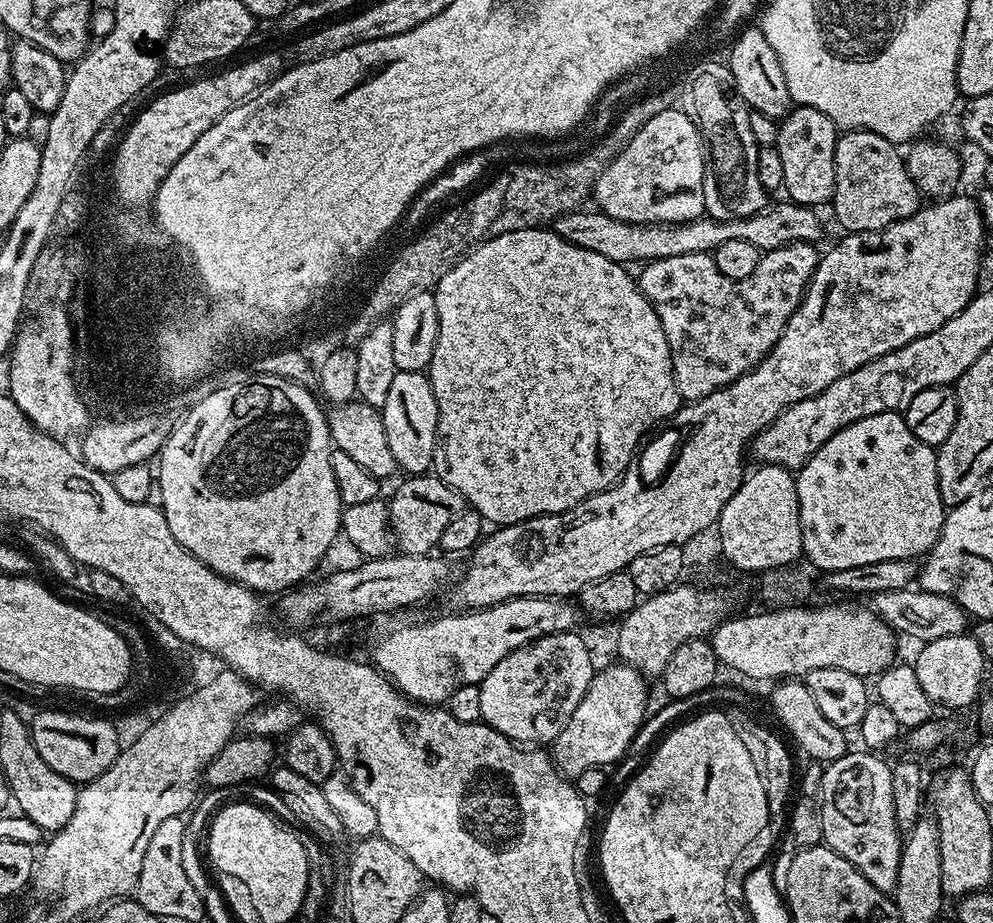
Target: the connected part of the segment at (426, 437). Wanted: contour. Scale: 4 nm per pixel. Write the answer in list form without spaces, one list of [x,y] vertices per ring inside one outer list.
[[[397,372],[382,415],[386,442],[390,442],[390,454],[394,454],[397,469],[408,476],[425,475],[438,456],[438,402],[427,375],[424,372]]]

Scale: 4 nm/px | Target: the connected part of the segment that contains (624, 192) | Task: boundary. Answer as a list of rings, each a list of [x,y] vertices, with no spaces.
[[[673,106],[654,114],[634,138],[630,146],[606,166],[594,189],[595,207],[615,220],[627,220],[630,224],[685,224],[699,220],[704,210],[704,165],[706,149],[700,139],[700,131],[679,107]]]

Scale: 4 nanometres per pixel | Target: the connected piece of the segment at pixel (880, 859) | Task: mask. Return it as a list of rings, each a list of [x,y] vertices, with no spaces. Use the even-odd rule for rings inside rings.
[[[849,750],[842,758],[831,761],[820,778],[820,813],[822,814],[823,843],[846,858],[874,887],[885,894],[891,893],[898,878],[898,862],[902,847],[902,833],[894,816],[891,772],[893,765],[883,760],[883,755],[872,750]]]

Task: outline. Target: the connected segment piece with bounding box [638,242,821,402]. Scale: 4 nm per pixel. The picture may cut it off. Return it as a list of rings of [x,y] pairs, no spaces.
[[[794,242],[770,250],[761,255],[758,270],[754,270],[750,278],[741,280],[726,278],[706,252],[662,258],[641,267],[644,269],[640,276],[638,272],[640,293],[652,303],[658,314],[658,322],[662,322],[681,401],[695,402],[706,398],[711,392],[742,378],[744,372],[752,371],[768,355],[768,351],[778,342],[786,322],[790,322],[794,310],[802,302],[814,270],[820,265],[821,253],[816,250],[816,244],[806,242]]]

